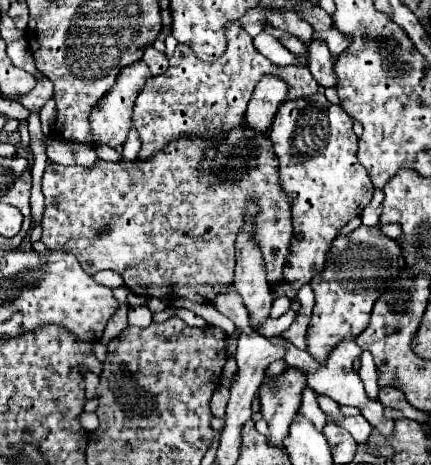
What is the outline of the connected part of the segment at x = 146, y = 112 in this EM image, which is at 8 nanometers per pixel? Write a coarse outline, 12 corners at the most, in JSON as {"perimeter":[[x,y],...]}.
{"perimeter":[[230,23],[226,53],[186,43],[134,103],[140,161],[180,137],[222,143],[264,75],[292,99],[308,67],[274,67]]}

